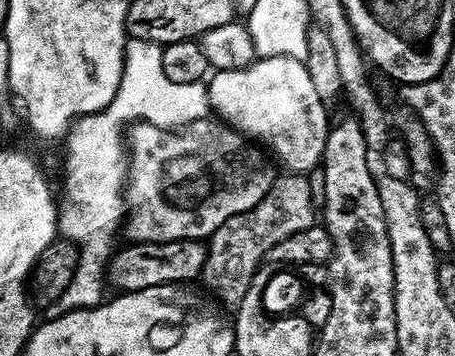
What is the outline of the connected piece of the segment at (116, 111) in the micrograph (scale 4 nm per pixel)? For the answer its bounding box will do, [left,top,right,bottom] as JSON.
[49,39,210,316]

